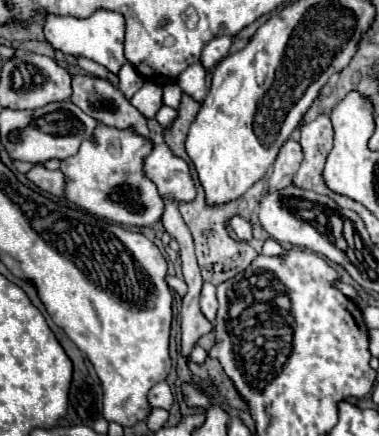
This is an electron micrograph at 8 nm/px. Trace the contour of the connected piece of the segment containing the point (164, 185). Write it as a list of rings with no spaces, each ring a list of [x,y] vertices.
[[[162,105],[156,113],[156,119],[147,120],[154,148],[146,157],[142,169],[146,177],[154,181],[160,195],[172,197],[174,201],[192,201],[196,197],[196,183],[190,175],[188,163],[174,157],[172,151],[164,145],[162,137],[161,125],[168,127],[174,117],[176,117],[176,111]]]

